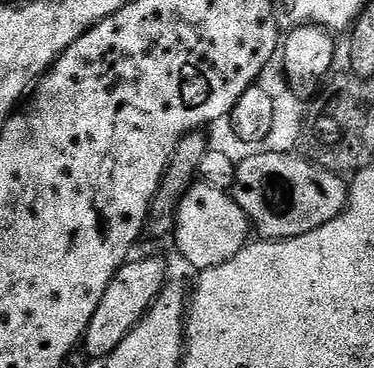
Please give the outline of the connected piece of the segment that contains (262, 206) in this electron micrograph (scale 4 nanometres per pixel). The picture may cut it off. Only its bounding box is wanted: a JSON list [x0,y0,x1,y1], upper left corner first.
[233,151,351,241]

